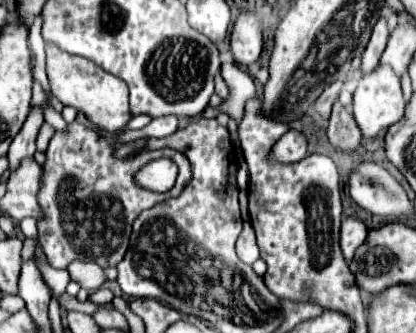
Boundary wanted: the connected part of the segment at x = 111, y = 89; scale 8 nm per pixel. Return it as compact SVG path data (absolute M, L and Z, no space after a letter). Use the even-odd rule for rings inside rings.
M46 43L46 73L50 79L52 95L58 97L62 105L72 105L82 111L98 129L106 133L116 133L124 129L126 123L132 119L128 109L128 85L122 79L108 75L92 61L80 55L66 53L54 43Z

